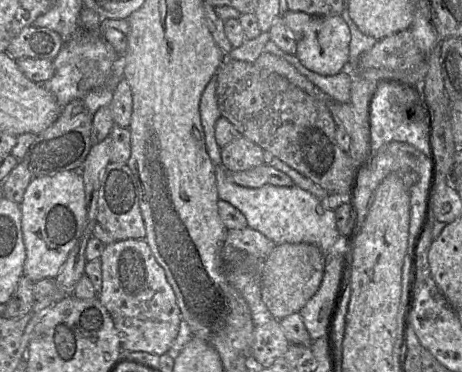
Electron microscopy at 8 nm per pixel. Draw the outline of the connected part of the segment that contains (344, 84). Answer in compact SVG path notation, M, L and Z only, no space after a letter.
M272 40L265 45L264 51L285 59L292 64L302 75L307 77L314 85L322 90L331 102L350 103L351 74L341 71L333 76L322 76L305 68L296 55L281 50Z

